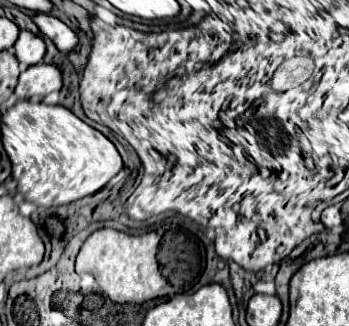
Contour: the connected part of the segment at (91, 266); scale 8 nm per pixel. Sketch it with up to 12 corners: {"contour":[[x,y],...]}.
{"contour":[[160,230],[92,232],[76,272],[120,304],[170,294]]}

